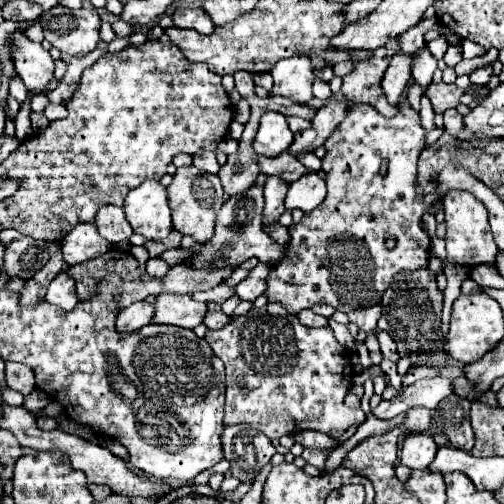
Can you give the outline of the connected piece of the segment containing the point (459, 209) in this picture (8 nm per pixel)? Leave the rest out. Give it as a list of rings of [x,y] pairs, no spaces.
[[[454,190],[454,192],[446,192],[446,196],[442,198],[442,206],[446,214],[446,252],[448,252],[446,262],[468,266],[468,268],[480,264],[496,264],[496,256],[500,248],[492,238],[486,208],[482,206],[482,202],[470,196],[470,192]]]

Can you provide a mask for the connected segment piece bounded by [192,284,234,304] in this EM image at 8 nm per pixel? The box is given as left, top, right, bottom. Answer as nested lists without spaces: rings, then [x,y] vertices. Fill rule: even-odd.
[[[218,284],[216,288],[210,288],[210,290],[204,290],[204,292],[196,292],[192,298],[194,300],[202,300],[202,302],[218,302],[218,304],[222,304],[232,294],[234,294],[234,288],[228,288],[226,284]]]

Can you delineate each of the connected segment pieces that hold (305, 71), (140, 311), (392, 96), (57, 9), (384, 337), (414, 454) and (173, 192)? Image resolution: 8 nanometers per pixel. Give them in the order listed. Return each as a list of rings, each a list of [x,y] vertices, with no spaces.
[[[306,56],[284,58],[272,68],[270,74],[274,78],[274,86],[270,90],[272,96],[284,96],[292,102],[308,104],[308,100],[312,98],[314,72]]]
[[[142,300],[142,302],[134,302],[128,308],[122,308],[116,320],[116,328],[120,332],[134,332],[136,328],[142,328],[146,324],[150,324],[154,318],[154,304]]]
[[[398,52],[386,74],[384,74],[384,80],[382,80],[382,88],[390,100],[390,104],[398,104],[400,100],[400,94],[404,92],[410,76],[412,76],[412,62],[414,62],[414,54],[408,54],[408,52]]]
[[[54,6],[40,16],[40,26],[44,28],[44,38],[70,56],[86,54],[96,48],[100,36],[100,18],[96,10],[70,10],[66,6]]]
[[[378,332],[378,342],[380,342],[380,350],[382,350],[382,356],[384,358],[390,358],[392,362],[398,362],[398,352],[394,348],[394,340],[388,336],[388,332]]]
[[[428,434],[406,436],[406,440],[402,444],[400,460],[408,468],[428,470],[430,468],[430,462],[436,456],[436,450],[438,450],[438,446],[436,446],[436,442]]]
[[[182,166],[172,176],[172,184],[168,190],[168,202],[172,208],[174,228],[182,234],[190,234],[196,242],[204,244],[214,234],[214,216],[218,208],[224,204],[222,200],[222,184],[216,174],[202,174],[196,166]]]

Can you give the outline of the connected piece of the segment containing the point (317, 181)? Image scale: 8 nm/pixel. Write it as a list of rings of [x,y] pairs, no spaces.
[[[318,172],[304,174],[300,180],[290,184],[290,192],[286,194],[286,208],[300,208],[304,212],[314,210],[326,198],[326,182]]]

